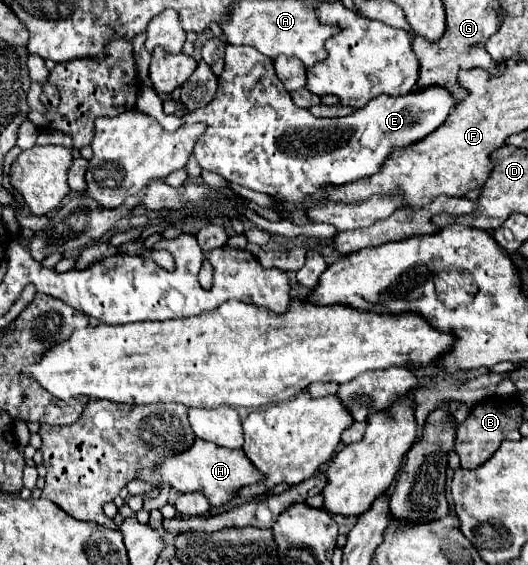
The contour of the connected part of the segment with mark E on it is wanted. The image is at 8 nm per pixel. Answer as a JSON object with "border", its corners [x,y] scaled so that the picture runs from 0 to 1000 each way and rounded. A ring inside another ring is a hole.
{"border":[[[443,80],[428,83],[428,112],[413,133],[413,161],[390,189],[333,207],[311,200],[307,175],[284,154],[265,154],[258,168],[258,193],[292,207],[322,235],[352,218],[383,214],[394,221],[367,260],[371,285],[383,299],[405,303],[436,324],[553,359],[576,359],[598,349],[602,359],[583,373],[587,388],[595,395],[625,395],[640,409],[701,402],[708,391],[742,381],[758,366],[758,345],[701,349],[689,359],[652,363],[617,356],[610,331],[652,327],[716,306],[720,288],[731,285],[746,260],[788,253],[830,228],[860,182],[852,165],[826,150],[761,172],[720,168],[659,207],[602,211],[587,204],[583,193],[553,182],[511,104],[489,97],[477,83]]]}

